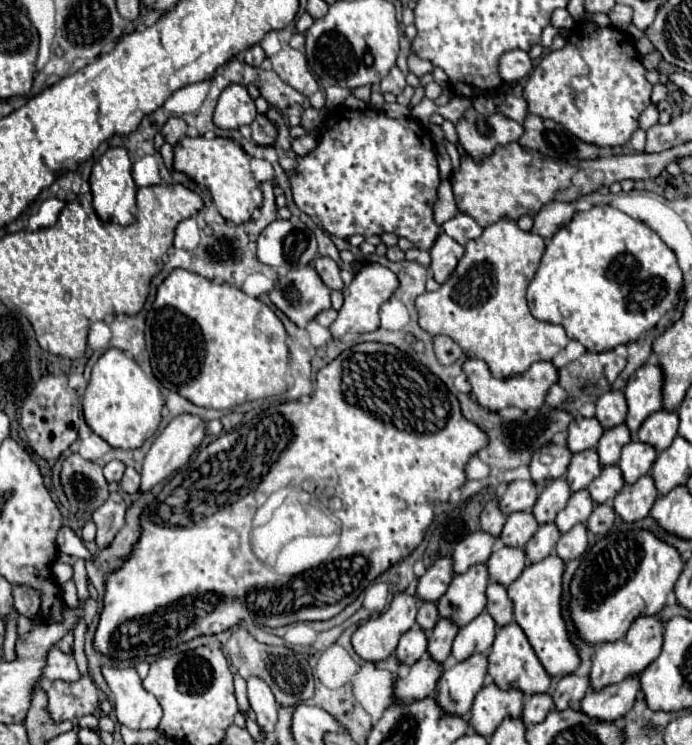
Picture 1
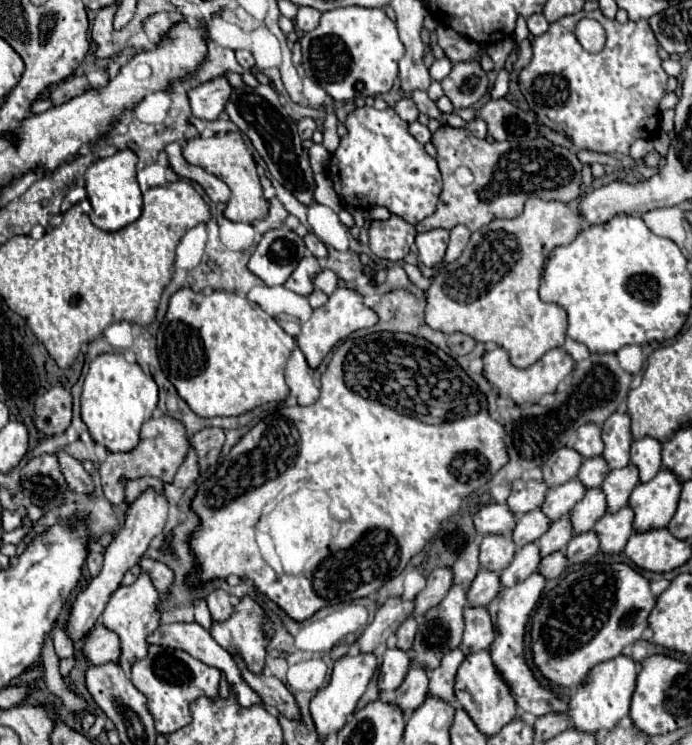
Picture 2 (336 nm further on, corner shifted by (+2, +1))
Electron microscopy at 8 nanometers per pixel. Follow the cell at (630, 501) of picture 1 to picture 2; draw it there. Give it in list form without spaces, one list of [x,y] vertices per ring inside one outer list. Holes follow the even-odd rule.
[[[626,503],[618,513],[606,513],[596,521],[596,533],[600,537],[600,549],[606,555],[620,553],[626,547],[628,537],[634,533],[634,511]]]

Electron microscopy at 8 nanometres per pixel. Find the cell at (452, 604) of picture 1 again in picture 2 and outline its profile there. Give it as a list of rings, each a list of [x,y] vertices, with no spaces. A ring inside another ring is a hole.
[[[454,585],[448,591],[448,595],[442,599],[442,603],[436,605],[434,609],[426,611],[426,615],[418,621],[416,641],[412,645],[412,649],[416,651],[416,657],[412,659],[412,665],[420,665],[430,671],[430,669],[438,667],[438,663],[446,651],[460,645],[460,641],[462,641],[462,611],[468,603],[466,597],[468,597],[468,587],[462,589],[462,585]]]

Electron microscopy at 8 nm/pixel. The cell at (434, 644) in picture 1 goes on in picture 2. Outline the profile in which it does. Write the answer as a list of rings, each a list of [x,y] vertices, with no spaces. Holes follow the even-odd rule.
[[[418,665],[410,667],[408,675],[404,677],[404,683],[396,689],[396,699],[394,703],[402,709],[402,711],[414,711],[416,707],[420,707],[428,695],[428,673],[426,669],[418,669]]]

